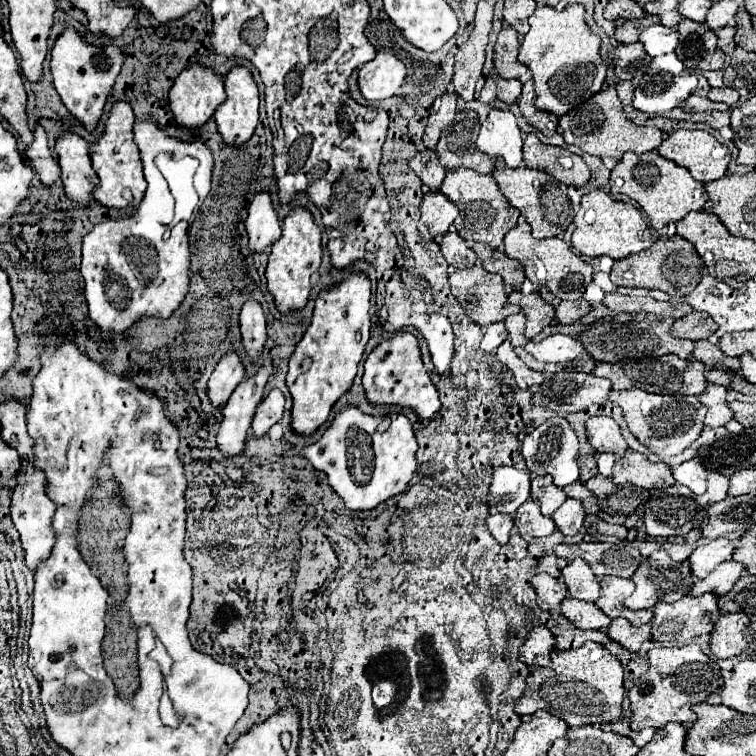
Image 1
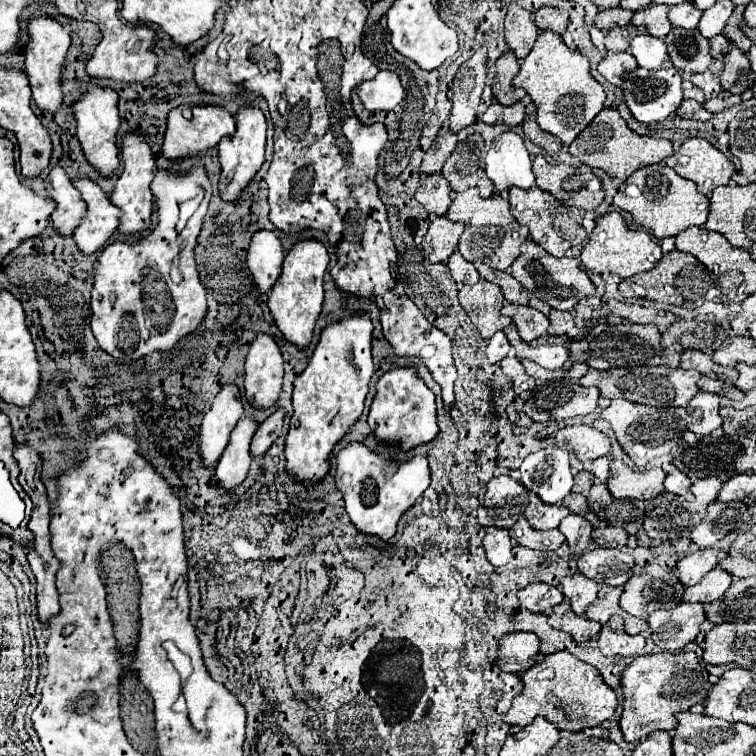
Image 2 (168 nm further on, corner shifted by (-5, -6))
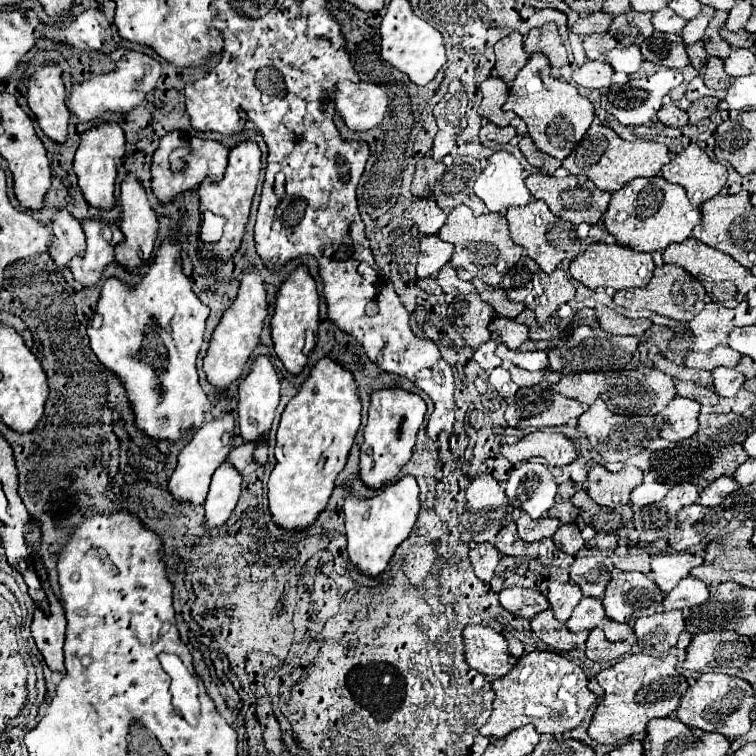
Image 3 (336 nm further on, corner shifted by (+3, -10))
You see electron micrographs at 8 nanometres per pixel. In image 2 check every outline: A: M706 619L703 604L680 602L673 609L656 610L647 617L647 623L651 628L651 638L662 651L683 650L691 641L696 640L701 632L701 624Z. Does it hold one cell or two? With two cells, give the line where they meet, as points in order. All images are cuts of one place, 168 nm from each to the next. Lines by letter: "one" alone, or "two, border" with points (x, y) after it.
A: one

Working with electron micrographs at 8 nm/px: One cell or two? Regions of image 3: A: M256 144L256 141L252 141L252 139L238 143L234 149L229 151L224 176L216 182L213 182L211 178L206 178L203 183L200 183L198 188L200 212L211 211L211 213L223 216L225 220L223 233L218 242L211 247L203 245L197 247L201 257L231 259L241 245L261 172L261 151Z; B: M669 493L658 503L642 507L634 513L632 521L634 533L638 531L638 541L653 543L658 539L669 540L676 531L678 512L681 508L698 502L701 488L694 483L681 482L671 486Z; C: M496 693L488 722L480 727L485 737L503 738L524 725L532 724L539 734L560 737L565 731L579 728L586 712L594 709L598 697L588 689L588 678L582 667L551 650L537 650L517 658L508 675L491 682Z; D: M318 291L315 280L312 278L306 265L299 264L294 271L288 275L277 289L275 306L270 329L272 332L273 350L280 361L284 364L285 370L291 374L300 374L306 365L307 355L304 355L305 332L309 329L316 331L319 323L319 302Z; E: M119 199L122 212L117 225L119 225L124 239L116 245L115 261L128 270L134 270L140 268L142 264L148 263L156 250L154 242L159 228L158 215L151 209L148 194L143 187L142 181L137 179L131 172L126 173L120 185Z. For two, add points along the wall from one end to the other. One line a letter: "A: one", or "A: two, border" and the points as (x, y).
A: one
B: one
C: one
D: one
E: one

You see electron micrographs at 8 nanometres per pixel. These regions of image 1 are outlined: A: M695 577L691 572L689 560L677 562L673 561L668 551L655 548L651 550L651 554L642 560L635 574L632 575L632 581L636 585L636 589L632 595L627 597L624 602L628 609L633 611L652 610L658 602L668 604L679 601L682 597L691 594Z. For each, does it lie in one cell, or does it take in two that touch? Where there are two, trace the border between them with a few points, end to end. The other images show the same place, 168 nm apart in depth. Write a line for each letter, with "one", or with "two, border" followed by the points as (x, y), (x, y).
A: one

